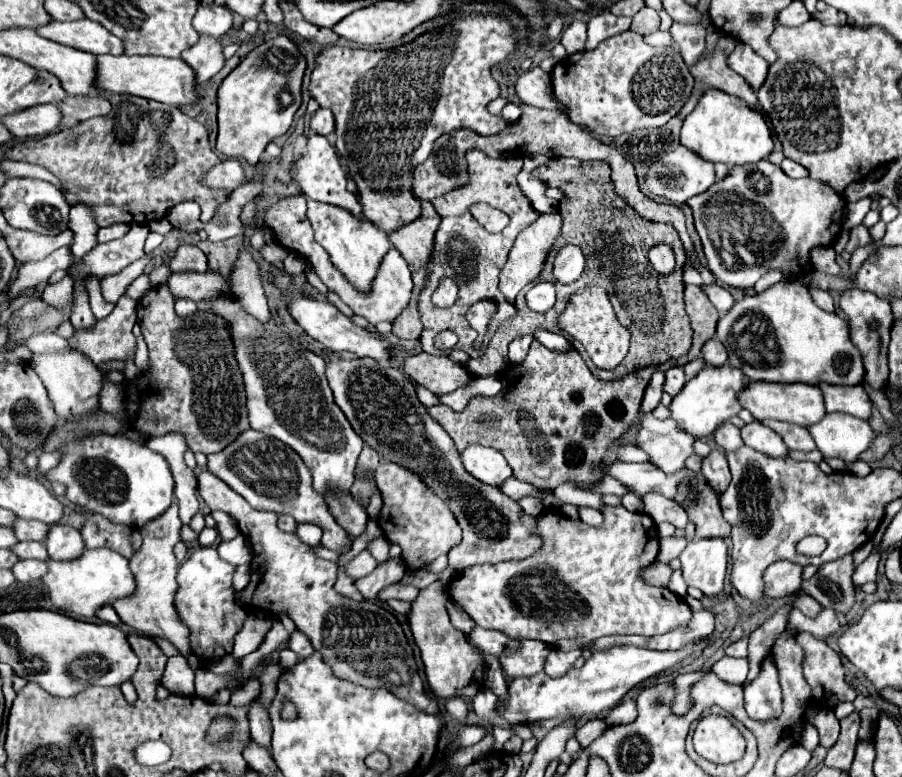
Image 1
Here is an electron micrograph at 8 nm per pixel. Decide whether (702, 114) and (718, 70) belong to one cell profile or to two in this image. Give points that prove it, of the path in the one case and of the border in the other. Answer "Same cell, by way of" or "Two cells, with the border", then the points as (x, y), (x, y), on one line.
Two cells, with the border (702, 88), (717, 88), (726, 92), (726, 94), (741, 98), (749, 107), (758, 108)

